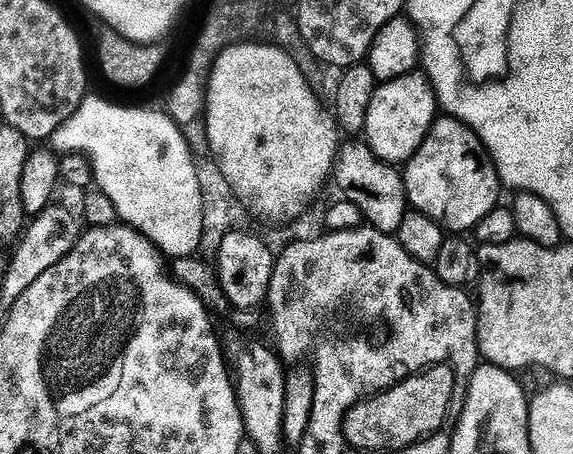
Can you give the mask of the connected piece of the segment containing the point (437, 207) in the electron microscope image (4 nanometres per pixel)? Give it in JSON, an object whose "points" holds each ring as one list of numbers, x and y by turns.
{"points":[[440,116,436,118,421,148,406,163,403,183,407,186,407,201,420,214,427,214,442,224,448,231,474,231,475,225,491,210,500,205,499,190,501,179,495,159,487,149,483,139,471,127,460,122,458,118]]}

